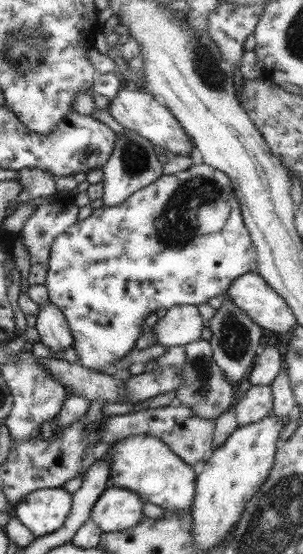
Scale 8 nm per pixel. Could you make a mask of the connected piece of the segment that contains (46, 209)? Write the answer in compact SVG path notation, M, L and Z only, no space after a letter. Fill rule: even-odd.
M72 194L64 199L59 198L55 202L46 202L37 205L35 211L25 220L19 234L22 235L23 245L29 254L28 285L41 285L44 283L47 274L48 262L50 257L50 245L53 240L63 233L70 225L77 222L78 208L72 203Z

